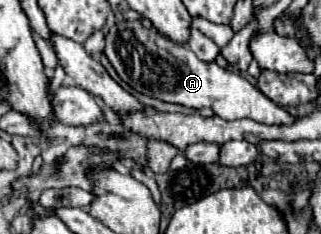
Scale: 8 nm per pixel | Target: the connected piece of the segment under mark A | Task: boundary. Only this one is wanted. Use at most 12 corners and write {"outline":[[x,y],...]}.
{"outline":[[138,20],[106,34],[132,90],[224,120],[292,124],[246,78]]}

